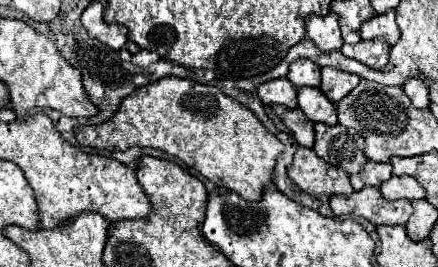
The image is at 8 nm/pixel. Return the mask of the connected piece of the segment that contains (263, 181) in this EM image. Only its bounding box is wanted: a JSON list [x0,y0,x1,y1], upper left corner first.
[75,76,283,200]

